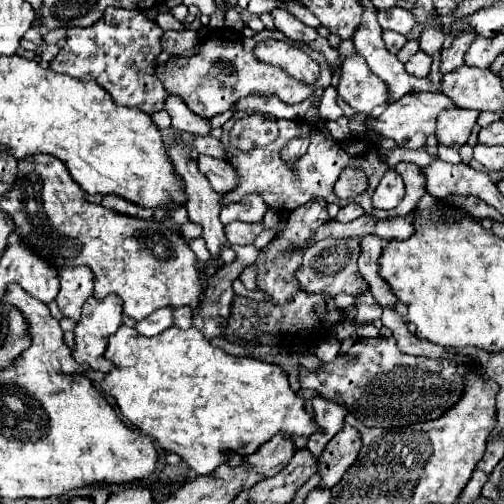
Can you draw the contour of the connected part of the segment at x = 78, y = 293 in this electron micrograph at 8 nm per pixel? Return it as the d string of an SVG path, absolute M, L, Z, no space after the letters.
M85 265L61 267L61 289L55 297L61 313L73 321L81 317L81 307L93 295L93 271Z

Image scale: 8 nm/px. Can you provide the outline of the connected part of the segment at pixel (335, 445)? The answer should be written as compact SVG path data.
M345 425L323 449L319 457L319 471L317 475L321 477L319 489L331 489L343 473L351 467L355 457L359 455L361 449L361 437L359 431L351 425Z

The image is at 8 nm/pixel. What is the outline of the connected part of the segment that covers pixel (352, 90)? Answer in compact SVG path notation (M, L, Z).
M351 55L343 61L343 75L337 87L339 96L355 111L373 111L377 105L387 103L387 85L371 73L361 55Z

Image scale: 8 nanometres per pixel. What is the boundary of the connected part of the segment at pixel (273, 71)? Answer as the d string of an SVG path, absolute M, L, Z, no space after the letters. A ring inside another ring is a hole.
M223 29L223 31L217 31L211 37L207 37L201 43L201 49L199 49L197 55L193 55L189 59L171 59L171 61L167 61L165 67L163 67L163 73L161 73L161 65L159 65L157 67L157 77L165 85L169 95L179 95L183 99L183 103L195 115L205 117L205 119L211 119L211 117L215 117L219 113L225 113L241 97L247 97L247 95L275 95L285 103L301 103L303 99L313 95L313 91L317 87L325 89L325 87L331 85L331 71L329 71L323 55L318 51L313 51L308 45L301 42L299 47L310 55L313 60L320 63L319 67L321 67L319 79L311 87L301 87L301 83L295 83L285 71L279 71L277 67L257 61L255 55L253 55L253 47L255 47L255 43L267 39L293 44L277 29L273 29L273 31L263 29L251 39L247 39L243 35L237 35L235 31L225 31Z

